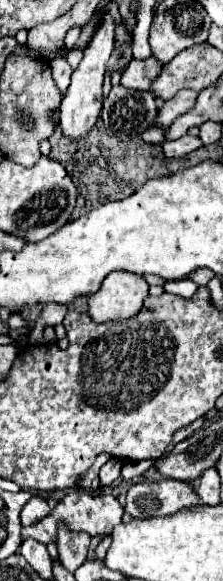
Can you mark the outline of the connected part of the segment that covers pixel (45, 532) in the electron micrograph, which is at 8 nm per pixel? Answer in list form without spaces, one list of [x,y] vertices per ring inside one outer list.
[[[74,490],[74,492],[66,494],[46,518],[36,522],[34,526],[22,528],[22,540],[34,538],[34,540],[38,540],[42,544],[56,542],[58,540],[58,526],[60,524],[64,524],[72,532],[86,532],[92,538],[94,536],[104,538],[104,536],[110,536],[112,528],[122,522],[122,514],[124,514],[124,508],[122,508],[122,504],[114,496],[90,496],[88,492]]]

